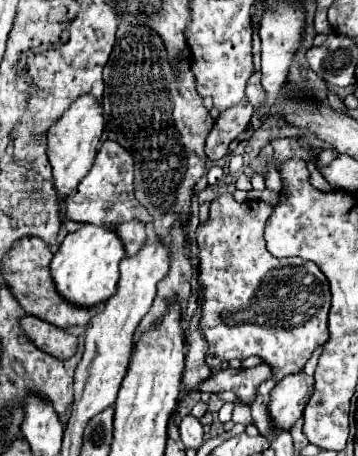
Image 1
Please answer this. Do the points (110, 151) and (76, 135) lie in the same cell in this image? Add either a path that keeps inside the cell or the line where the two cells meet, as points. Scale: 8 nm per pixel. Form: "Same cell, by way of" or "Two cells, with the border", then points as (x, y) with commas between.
Two cells, with the border (62, 205), (66, 197), (76, 190), (78, 183), (92, 168), (99, 146)

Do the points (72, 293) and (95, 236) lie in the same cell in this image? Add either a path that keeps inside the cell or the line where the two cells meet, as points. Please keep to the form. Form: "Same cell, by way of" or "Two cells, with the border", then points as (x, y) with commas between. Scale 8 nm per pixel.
Same cell, by way of (81, 265)

